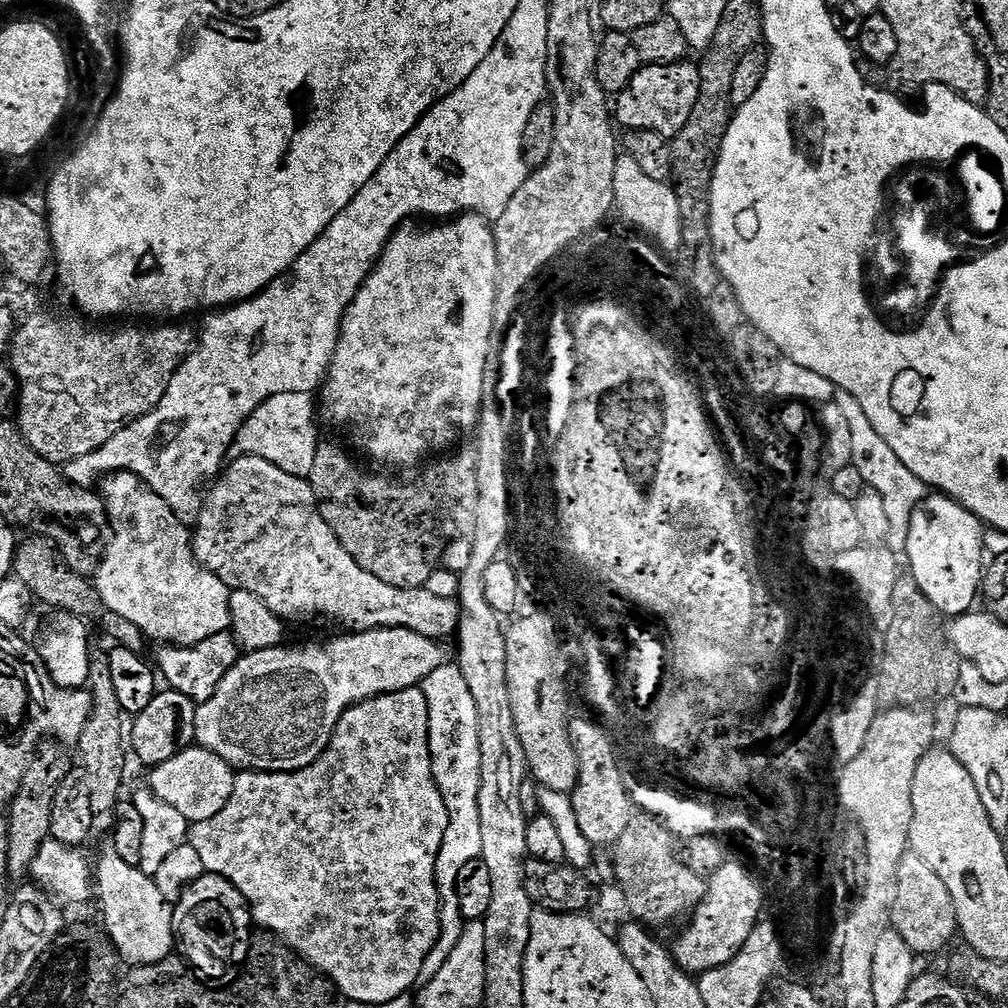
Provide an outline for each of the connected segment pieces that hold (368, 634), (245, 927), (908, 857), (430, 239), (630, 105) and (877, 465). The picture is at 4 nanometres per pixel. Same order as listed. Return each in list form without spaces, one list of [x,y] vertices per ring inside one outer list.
[[[366,628],[349,633],[325,644],[304,644],[301,648],[281,646],[241,655],[230,674],[222,678],[218,690],[214,690],[214,698],[197,707],[195,743],[209,748],[236,770],[265,774],[297,772],[323,754],[346,710],[375,696],[389,696],[392,692],[423,685],[424,679],[449,659],[441,641],[409,628]]]
[[[205,874],[199,876],[189,888],[180,895],[180,900],[172,908],[172,930],[178,952],[189,969],[197,977],[216,986],[227,986],[240,975],[254,935],[252,909],[244,895],[230,881],[221,876]]]
[[[913,852],[905,853],[899,864],[896,896],[892,907],[892,928],[893,931],[900,933],[912,952],[918,956],[940,951],[953,937],[957,937],[959,931],[957,911],[954,910],[950,890],[942,878],[934,874],[926,862]]]
[[[461,214],[455,218],[445,219],[443,222],[432,222],[429,228],[423,228],[423,223],[420,222],[408,222],[403,226],[397,228],[394,235],[392,235],[387,246],[384,247],[384,252],[381,254],[380,259],[377,260],[375,266],[372,268],[372,272],[366,278],[364,285],[358,290],[358,294],[354,298],[354,302],[350,302],[350,306],[346,310],[346,314],[342,318],[340,323],[340,337],[338,338],[338,346],[334,350],[334,358],[330,362],[328,367],[328,377],[324,379],[322,387],[318,392],[318,412],[324,420],[332,428],[345,428],[346,431],[352,435],[352,440],[361,448],[364,452],[369,452],[374,459],[380,464],[389,464],[392,468],[412,468],[415,464],[423,465],[425,461],[429,459],[428,455],[432,451],[440,452],[436,454],[444,454],[449,451],[448,448],[456,439],[460,436],[460,431],[463,428],[468,430],[475,429],[480,419],[480,403],[482,402],[482,378],[484,374],[478,374],[478,372],[456,372],[456,356],[480,356],[480,348],[490,350],[490,330],[494,326],[494,314],[496,313],[496,290],[498,287],[498,281],[500,279],[500,267],[498,266],[498,258],[496,257],[496,233],[493,225],[489,221],[485,220],[483,216],[479,214]]]
[[[695,63],[646,64],[630,78],[630,86],[622,90],[614,100],[614,120],[624,130],[654,131],[671,138],[686,126],[694,102],[698,102],[700,70]]]
[[[838,388],[834,403],[841,408],[842,414],[846,417],[846,423],[850,425],[850,446],[854,449],[853,466],[858,470],[858,474],[862,474],[867,487],[878,490],[878,494],[882,494],[882,502],[886,505],[886,515],[890,521],[892,536],[907,537],[914,510],[924,501],[925,484],[913,472],[906,470],[906,466],[902,466],[902,458],[898,458],[898,454],[894,454],[894,450],[890,450],[888,443],[883,440],[882,434],[878,434],[878,430],[870,426],[870,418],[866,418],[854,394]]]

